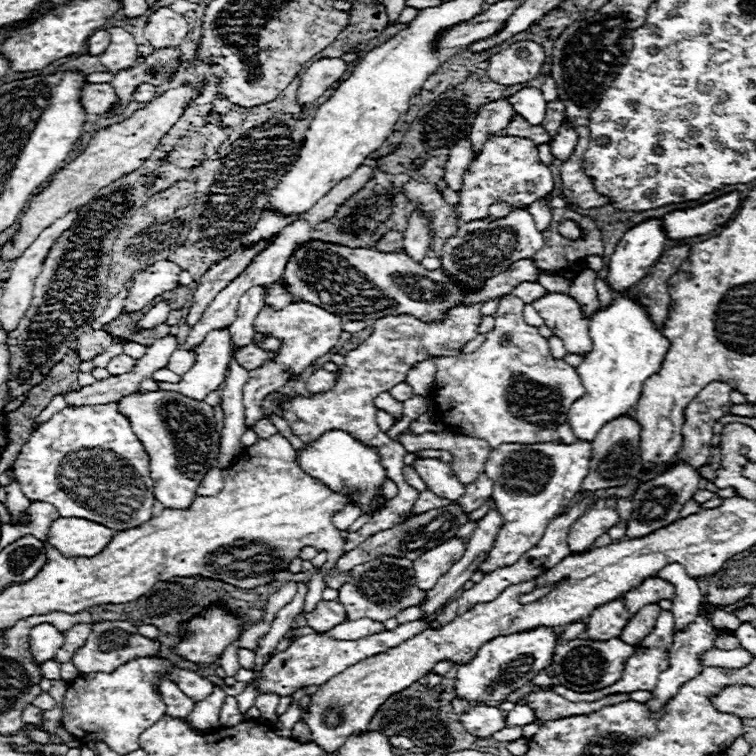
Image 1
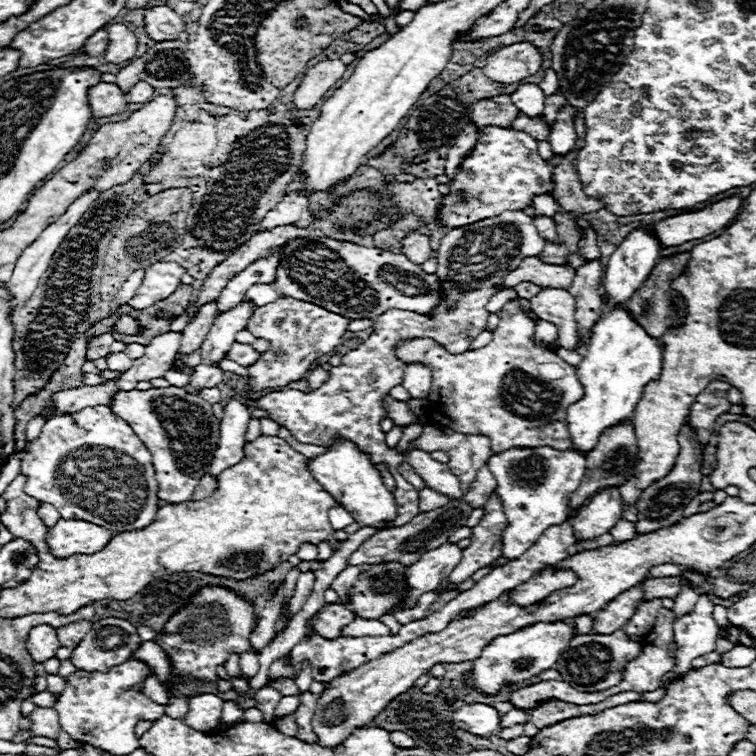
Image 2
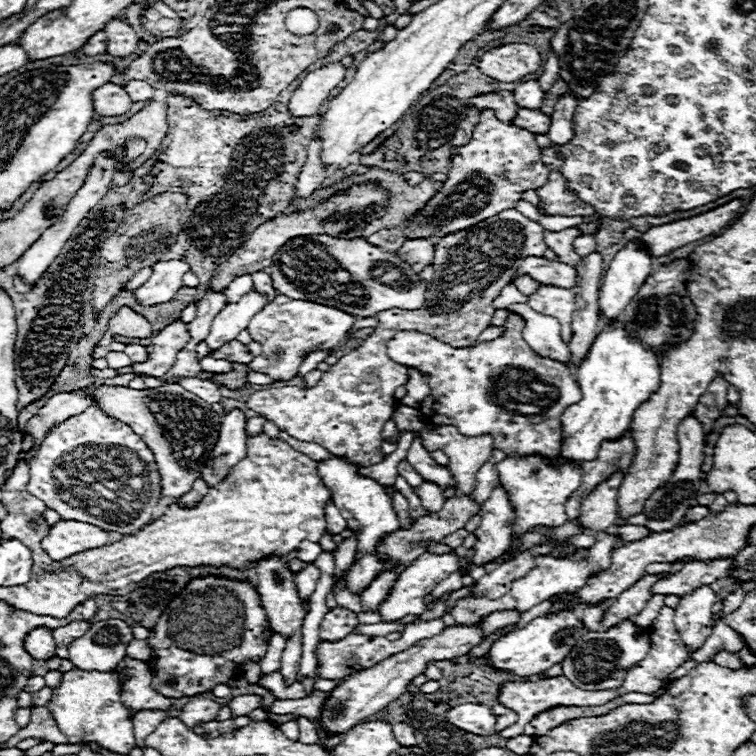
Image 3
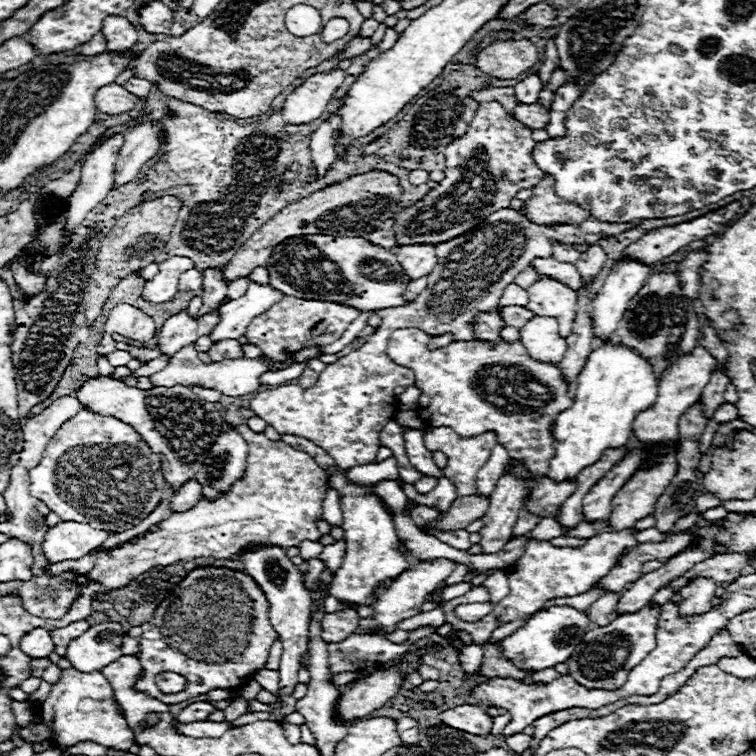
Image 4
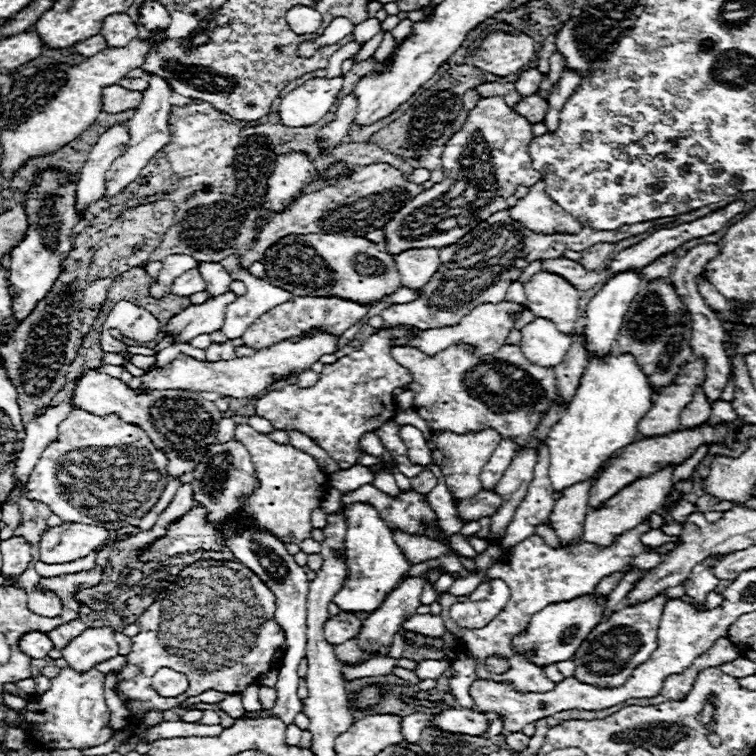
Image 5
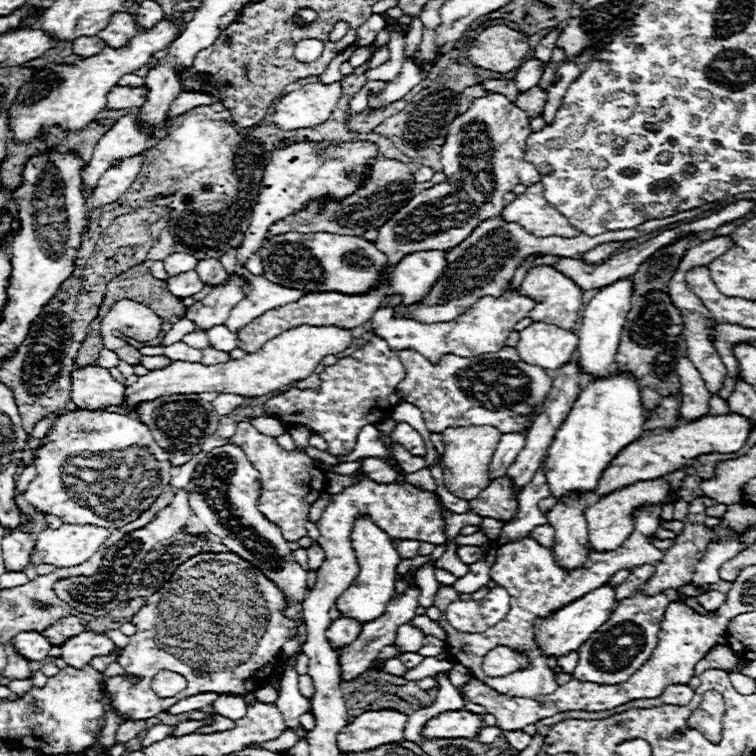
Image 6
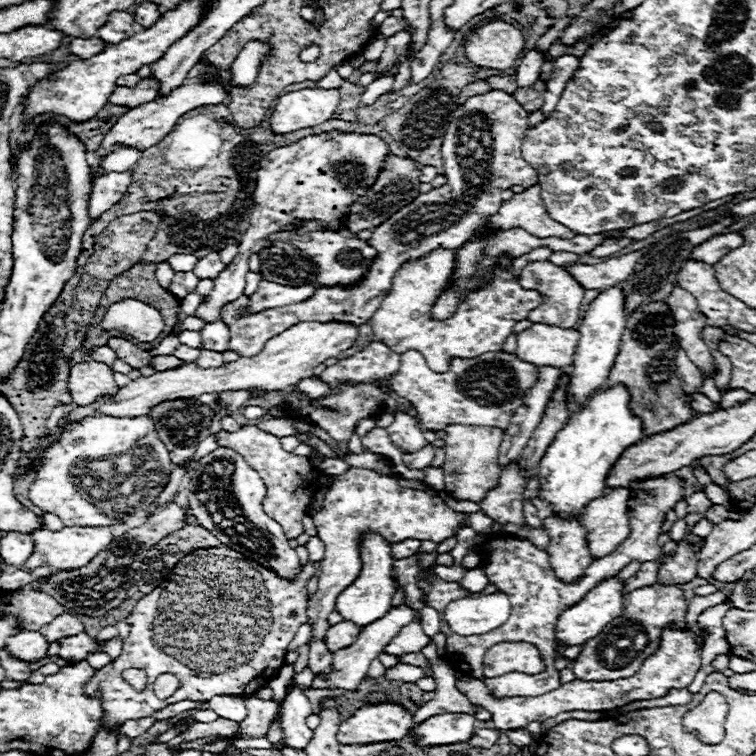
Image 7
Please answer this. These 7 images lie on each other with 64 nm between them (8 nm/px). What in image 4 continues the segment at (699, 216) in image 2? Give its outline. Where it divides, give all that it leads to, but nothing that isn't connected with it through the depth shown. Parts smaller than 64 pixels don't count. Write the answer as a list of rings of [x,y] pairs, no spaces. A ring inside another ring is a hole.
[[[732,202],[724,208],[718,208],[714,212],[708,212],[700,218],[694,218],[690,222],[682,222],[682,224],[674,224],[674,226],[664,226],[664,228],[658,228],[658,230],[652,230],[648,234],[644,234],[638,242],[630,244],[624,252],[622,252],[622,258],[632,258],[632,260],[638,260],[638,262],[644,262],[644,264],[654,264],[654,262],[660,262],[662,258],[674,254],[676,250],[680,250],[682,246],[694,242],[694,240],[700,240],[704,236],[710,236],[710,234],[716,234],[720,230],[726,228],[726,224],[738,214],[740,210],[740,202]]]

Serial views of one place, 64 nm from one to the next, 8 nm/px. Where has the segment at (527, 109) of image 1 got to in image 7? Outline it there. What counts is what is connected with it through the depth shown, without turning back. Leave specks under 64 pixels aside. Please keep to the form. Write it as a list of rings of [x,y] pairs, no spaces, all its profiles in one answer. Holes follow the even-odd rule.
[[[532,48],[524,54],[516,68],[516,82],[518,86],[532,86],[540,78],[540,66],[544,62],[544,54],[538,48]]]

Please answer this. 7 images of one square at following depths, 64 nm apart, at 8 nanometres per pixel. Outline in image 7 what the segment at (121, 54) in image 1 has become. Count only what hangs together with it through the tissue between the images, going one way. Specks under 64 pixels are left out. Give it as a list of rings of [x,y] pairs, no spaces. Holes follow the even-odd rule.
[[[118,12],[118,14],[110,14],[110,20],[106,22],[106,26],[98,28],[96,36],[102,38],[106,44],[118,44],[136,32],[138,32],[138,24],[134,22],[132,14]]]

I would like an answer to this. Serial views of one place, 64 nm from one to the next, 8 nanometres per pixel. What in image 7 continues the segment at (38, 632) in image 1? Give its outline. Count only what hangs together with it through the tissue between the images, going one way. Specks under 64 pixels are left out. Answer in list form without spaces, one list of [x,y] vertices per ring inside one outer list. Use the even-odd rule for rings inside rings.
[[[20,630],[18,634],[6,638],[6,652],[24,660],[34,662],[46,656],[48,640],[38,630]]]

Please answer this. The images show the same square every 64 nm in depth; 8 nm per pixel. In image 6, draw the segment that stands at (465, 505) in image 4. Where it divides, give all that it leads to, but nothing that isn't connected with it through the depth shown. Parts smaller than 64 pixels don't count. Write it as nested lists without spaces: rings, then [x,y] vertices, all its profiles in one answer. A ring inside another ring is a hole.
[[[508,476],[494,480],[476,500],[470,502],[470,506],[472,512],[480,516],[510,522],[518,514],[518,500],[512,490],[512,480]]]

